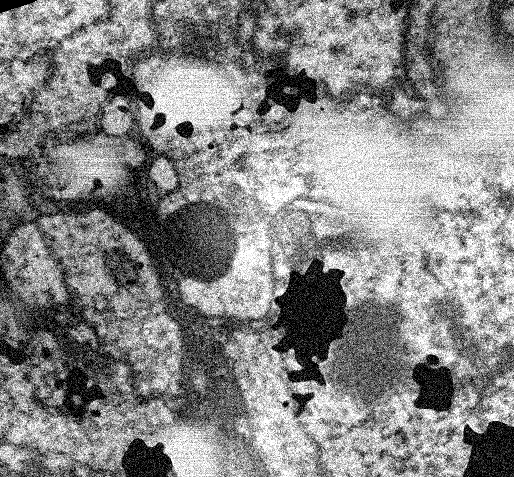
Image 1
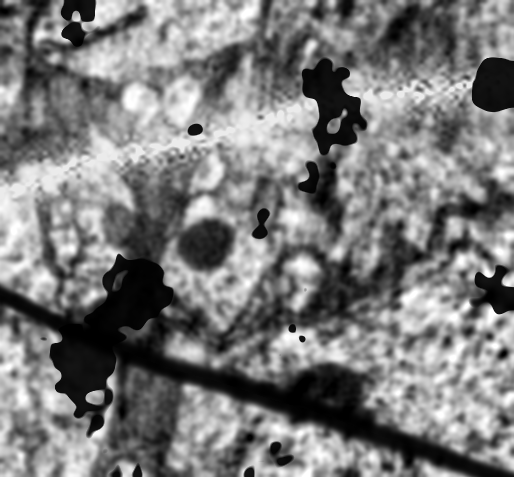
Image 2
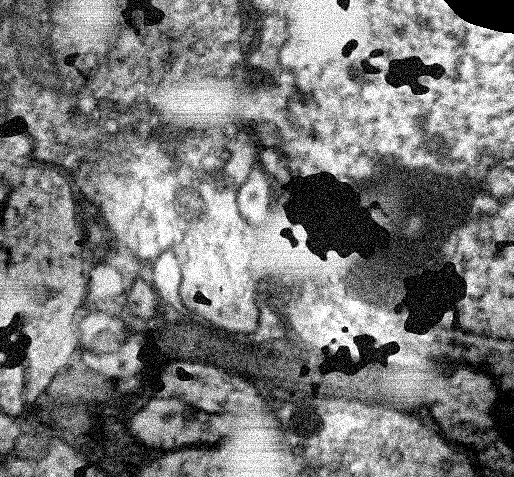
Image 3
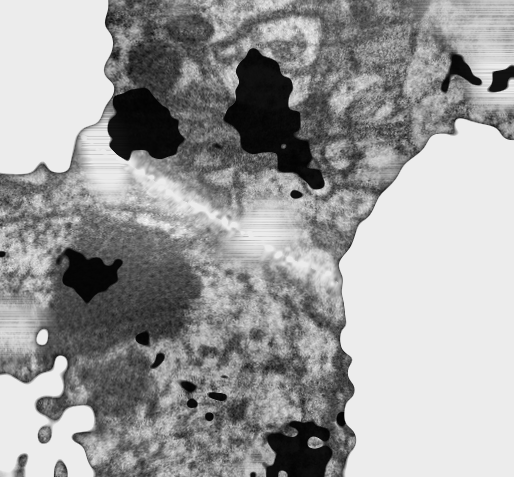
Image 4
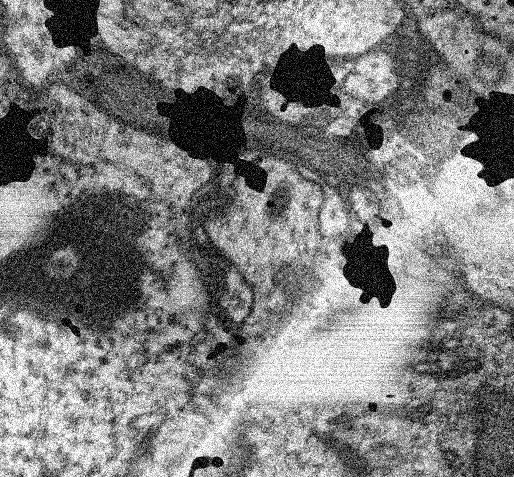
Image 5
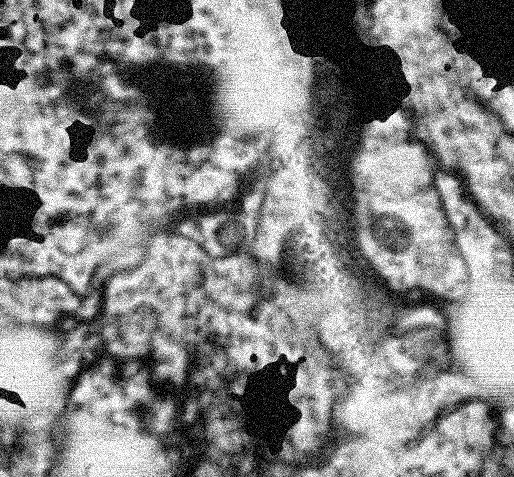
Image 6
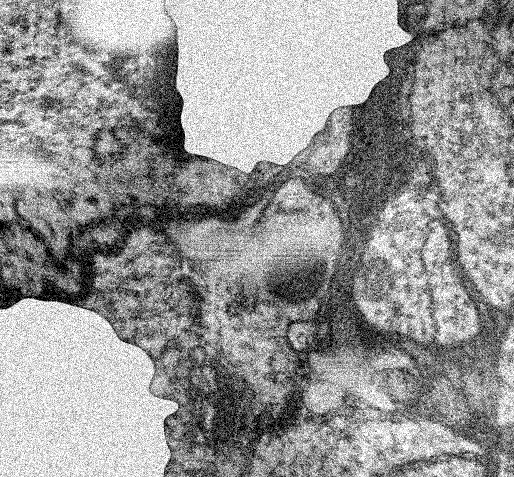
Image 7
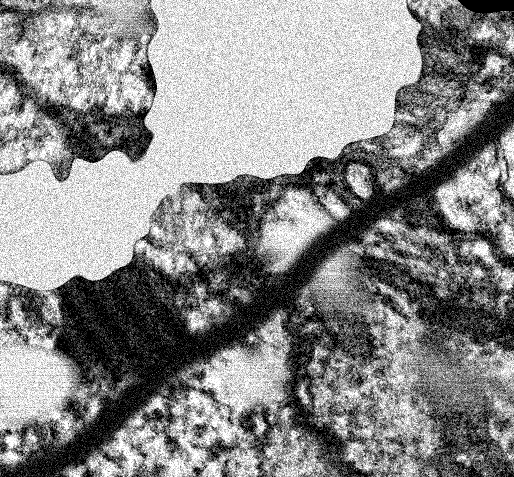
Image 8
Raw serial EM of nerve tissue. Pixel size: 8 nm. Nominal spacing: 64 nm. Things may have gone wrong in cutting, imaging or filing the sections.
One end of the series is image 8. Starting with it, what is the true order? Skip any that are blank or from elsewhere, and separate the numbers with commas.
8, 4, 3, 5, 2, 7, 6, 1

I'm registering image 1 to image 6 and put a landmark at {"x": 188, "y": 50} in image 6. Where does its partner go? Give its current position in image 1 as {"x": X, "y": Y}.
{"x": 384, "y": 413}

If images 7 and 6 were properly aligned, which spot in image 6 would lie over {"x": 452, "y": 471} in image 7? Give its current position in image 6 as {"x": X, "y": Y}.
{"x": 463, "y": 418}

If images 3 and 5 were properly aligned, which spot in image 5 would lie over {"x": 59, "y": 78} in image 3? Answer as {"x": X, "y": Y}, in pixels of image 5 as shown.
{"x": 473, "y": 389}

